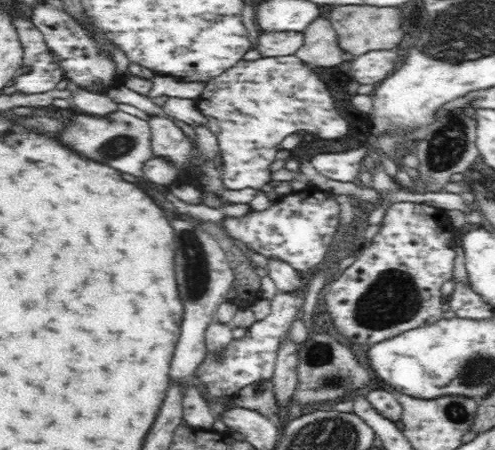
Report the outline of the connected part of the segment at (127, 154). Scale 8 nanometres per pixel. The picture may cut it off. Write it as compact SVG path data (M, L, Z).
M117 110L105 116L82 114L68 114L73 116L71 124L67 124L59 134L57 140L67 146L69 150L77 152L83 158L107 164L117 172L131 174L135 178L144 178L141 172L143 165L152 156L150 124L141 118L124 111Z

